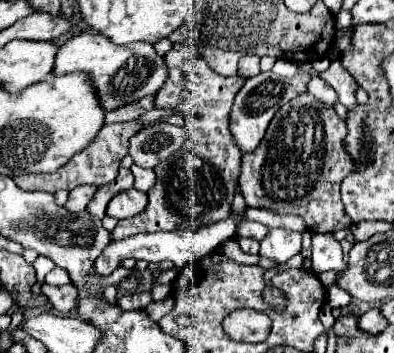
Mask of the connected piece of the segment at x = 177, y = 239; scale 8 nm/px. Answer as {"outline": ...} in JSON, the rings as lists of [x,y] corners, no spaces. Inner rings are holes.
{"outline":[[[230,213],[230,217],[226,221],[216,221],[214,225],[206,225],[204,229],[198,231],[158,231],[158,233],[142,233],[142,235],[134,235],[122,241],[114,241],[110,243],[100,257],[94,261],[94,269],[98,275],[110,275],[124,259],[134,257],[134,259],[144,259],[148,263],[160,263],[160,261],[172,261],[178,269],[184,267],[186,263],[198,261],[200,257],[204,257],[206,253],[214,251],[218,245],[222,245],[224,241],[228,241],[230,237],[234,237],[236,233],[236,215]]]}

